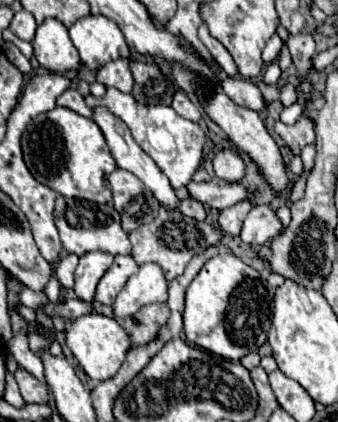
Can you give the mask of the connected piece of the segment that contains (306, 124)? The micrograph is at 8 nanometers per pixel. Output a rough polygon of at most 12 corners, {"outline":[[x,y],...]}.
{"outline":[[300,116],[288,126],[278,120],[274,130],[300,154],[316,142],[314,122]]}

